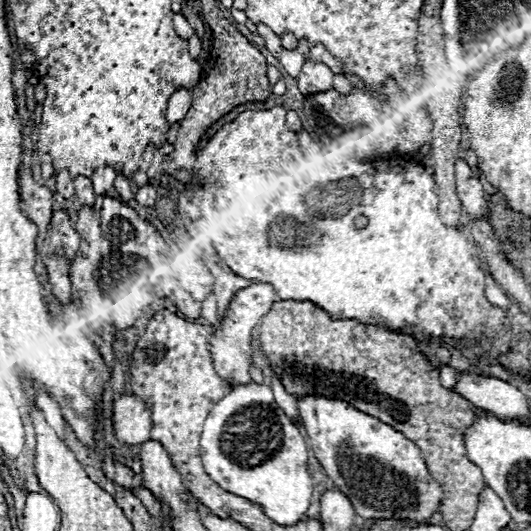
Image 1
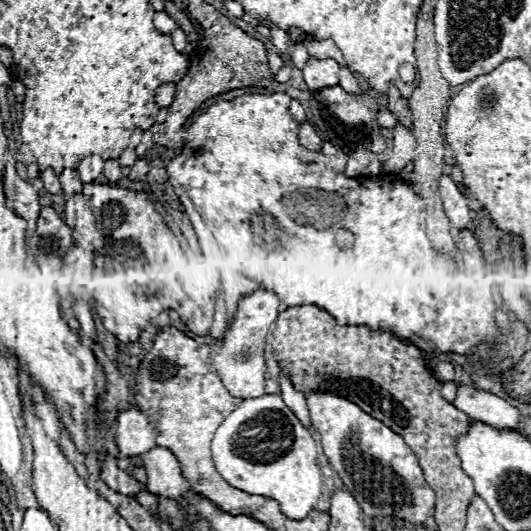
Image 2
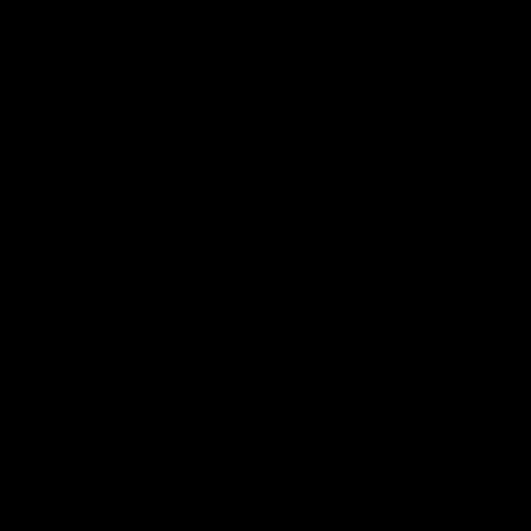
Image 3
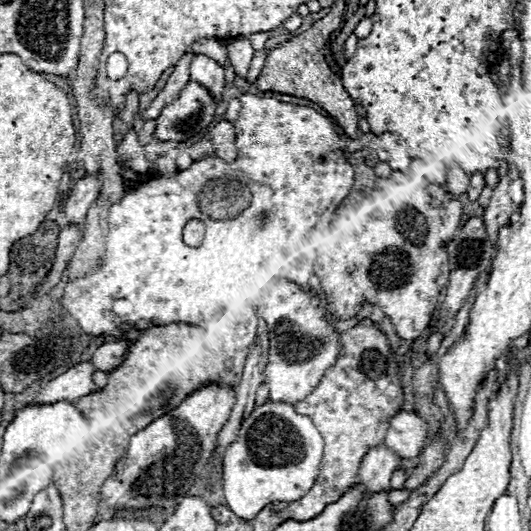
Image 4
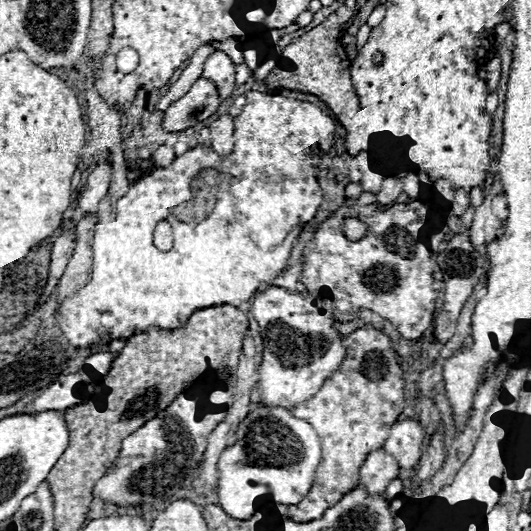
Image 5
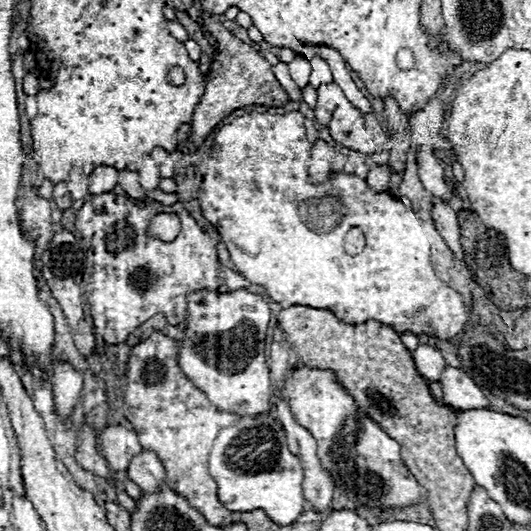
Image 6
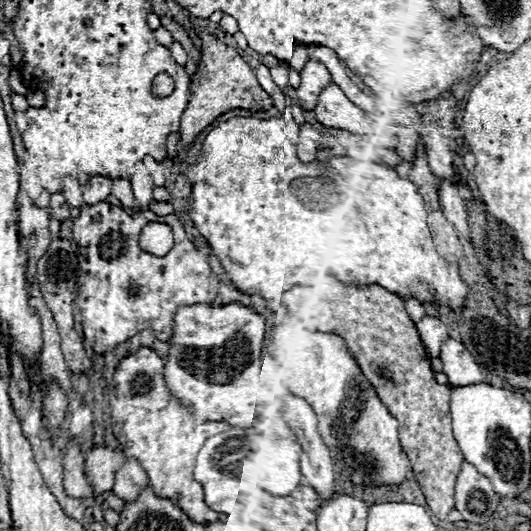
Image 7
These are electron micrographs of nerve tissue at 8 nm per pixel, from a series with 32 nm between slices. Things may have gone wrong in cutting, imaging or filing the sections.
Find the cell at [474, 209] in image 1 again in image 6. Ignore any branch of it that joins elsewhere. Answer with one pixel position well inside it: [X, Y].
[431, 173]

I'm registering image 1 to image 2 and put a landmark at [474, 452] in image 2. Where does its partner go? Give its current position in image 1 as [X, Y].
[479, 440]

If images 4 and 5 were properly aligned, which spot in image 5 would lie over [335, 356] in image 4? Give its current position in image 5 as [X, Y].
[335, 358]

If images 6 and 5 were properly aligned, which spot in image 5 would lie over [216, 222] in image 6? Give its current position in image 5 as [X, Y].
[301, 219]

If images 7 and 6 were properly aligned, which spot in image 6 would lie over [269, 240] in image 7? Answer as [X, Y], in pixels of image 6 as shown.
[276, 234]

